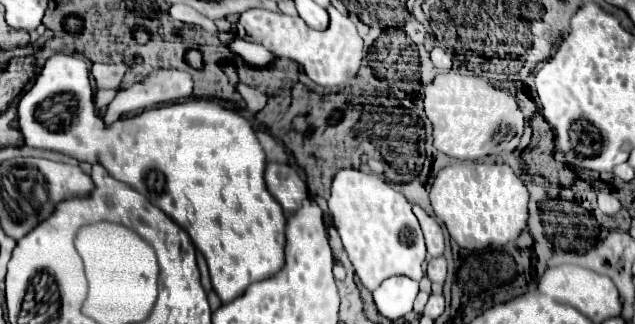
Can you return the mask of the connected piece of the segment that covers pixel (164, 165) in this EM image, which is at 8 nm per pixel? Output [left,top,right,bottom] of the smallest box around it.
[18,54,284,302]

